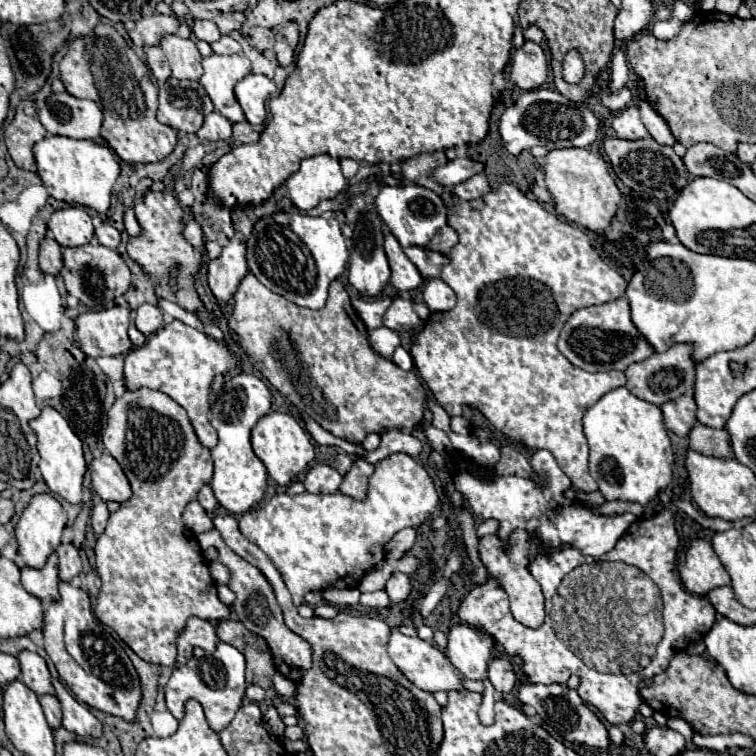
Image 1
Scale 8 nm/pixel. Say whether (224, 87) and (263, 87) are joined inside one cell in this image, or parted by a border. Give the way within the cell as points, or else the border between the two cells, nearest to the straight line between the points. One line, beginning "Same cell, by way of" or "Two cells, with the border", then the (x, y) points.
Two cells, with the border (245, 120), (242, 108), (239, 106), (238, 100), (234, 95), (234, 87), (238, 81), (247, 77), (251, 72)

